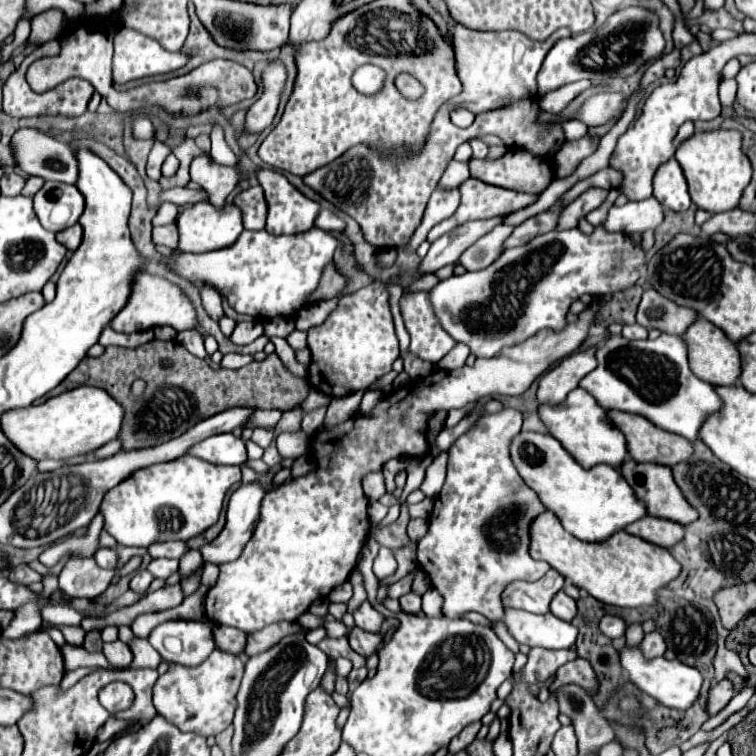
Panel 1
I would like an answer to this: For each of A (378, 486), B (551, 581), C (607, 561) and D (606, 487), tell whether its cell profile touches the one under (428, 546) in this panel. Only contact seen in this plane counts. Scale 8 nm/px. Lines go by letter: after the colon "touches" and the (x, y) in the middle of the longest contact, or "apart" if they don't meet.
A: apart
B: touches (521, 580)
C: touches (529, 542)
D: touches (520, 475)

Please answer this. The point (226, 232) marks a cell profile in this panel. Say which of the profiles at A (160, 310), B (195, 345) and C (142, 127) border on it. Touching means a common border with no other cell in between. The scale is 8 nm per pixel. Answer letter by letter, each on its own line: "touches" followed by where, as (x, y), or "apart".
A: apart
B: apart
C: apart

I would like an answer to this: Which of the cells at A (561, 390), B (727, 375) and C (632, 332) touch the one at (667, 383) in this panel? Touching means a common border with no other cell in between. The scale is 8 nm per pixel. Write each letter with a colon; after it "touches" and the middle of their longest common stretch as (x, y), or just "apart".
A: touches (594, 369)
B: touches (690, 367)
C: touches (631, 339)

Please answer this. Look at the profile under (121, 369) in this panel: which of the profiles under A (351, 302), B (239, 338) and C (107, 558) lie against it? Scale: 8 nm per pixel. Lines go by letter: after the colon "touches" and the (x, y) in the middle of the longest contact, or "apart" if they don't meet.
A: touches (308, 382)
B: apart
C: apart

